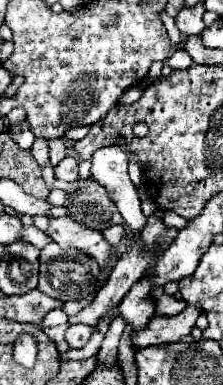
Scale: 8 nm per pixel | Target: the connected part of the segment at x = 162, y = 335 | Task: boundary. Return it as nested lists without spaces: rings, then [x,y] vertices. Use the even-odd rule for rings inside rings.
[[[187,304],[185,310],[173,318],[155,316],[153,322],[149,322],[145,330],[141,330],[141,334],[131,334],[131,342],[135,348],[183,342],[195,328],[195,322],[201,314],[203,314],[201,306]]]

